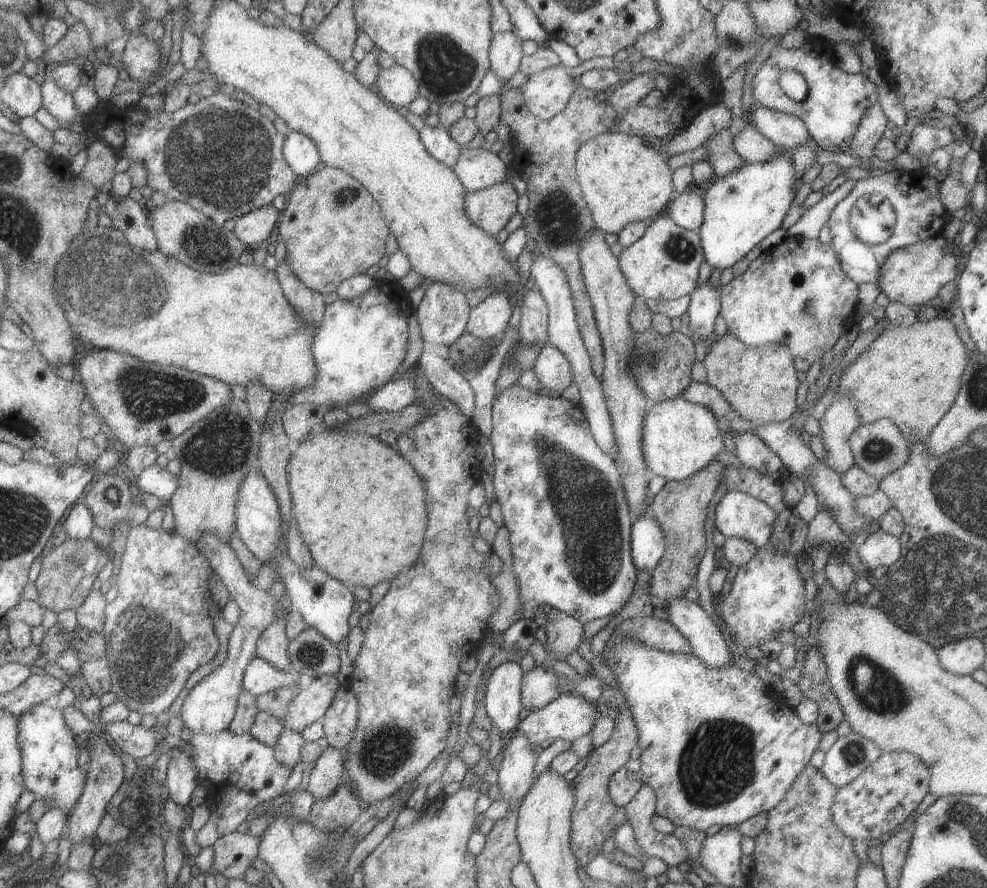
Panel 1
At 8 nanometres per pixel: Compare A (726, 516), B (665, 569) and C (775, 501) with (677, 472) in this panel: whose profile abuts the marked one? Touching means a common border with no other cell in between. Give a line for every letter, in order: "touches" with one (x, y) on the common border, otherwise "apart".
A: apart
B: touches (698, 469)
C: touches (732, 466)

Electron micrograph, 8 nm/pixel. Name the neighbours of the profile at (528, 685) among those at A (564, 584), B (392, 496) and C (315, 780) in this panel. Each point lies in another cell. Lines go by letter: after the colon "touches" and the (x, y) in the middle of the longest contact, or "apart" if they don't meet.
A: apart
B: apart
C: apart

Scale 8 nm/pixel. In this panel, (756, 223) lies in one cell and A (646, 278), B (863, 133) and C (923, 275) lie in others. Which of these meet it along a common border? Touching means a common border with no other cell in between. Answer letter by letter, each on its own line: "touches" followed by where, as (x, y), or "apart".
A: touches (700, 244)
B: apart
C: apart

